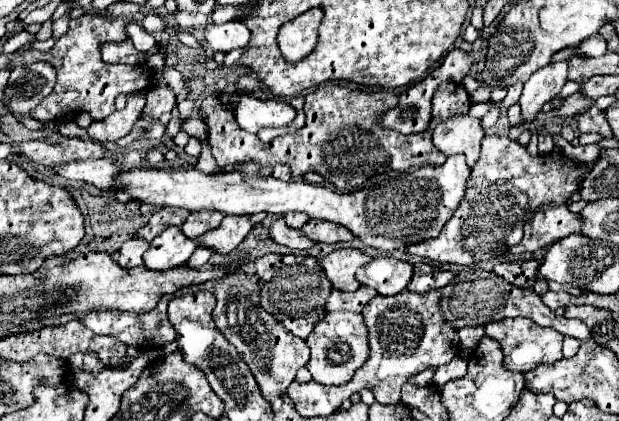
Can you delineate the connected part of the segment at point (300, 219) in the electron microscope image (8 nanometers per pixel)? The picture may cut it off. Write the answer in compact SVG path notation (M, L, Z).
M287 213L285 215L285 223L293 229L301 229L307 221L309 221L309 215L303 215L303 213Z

